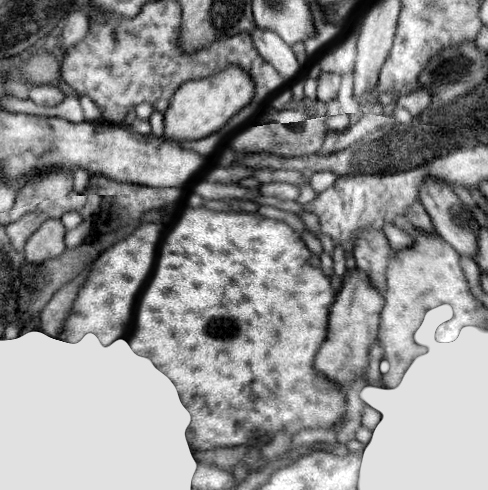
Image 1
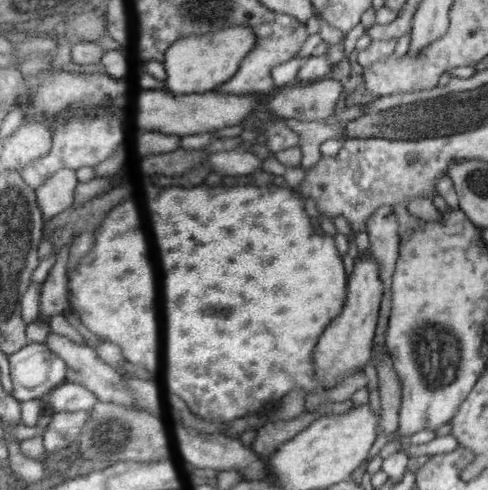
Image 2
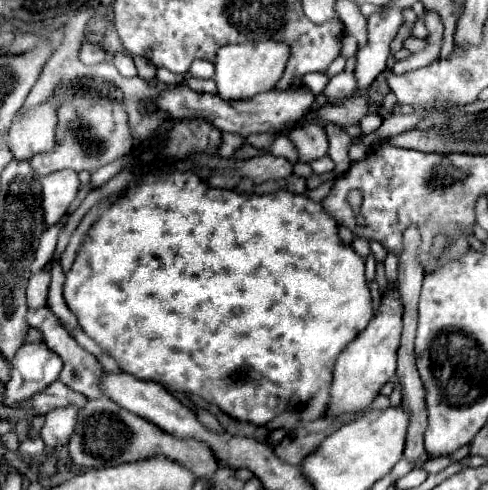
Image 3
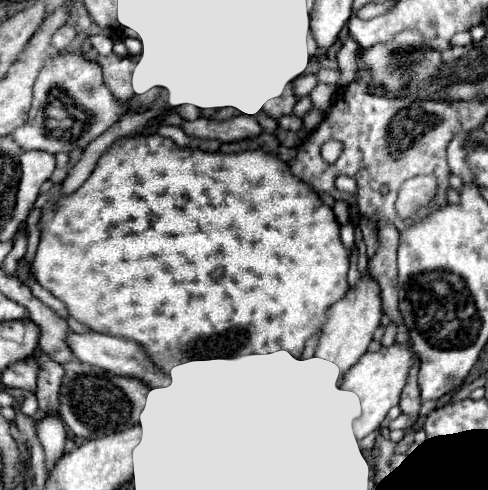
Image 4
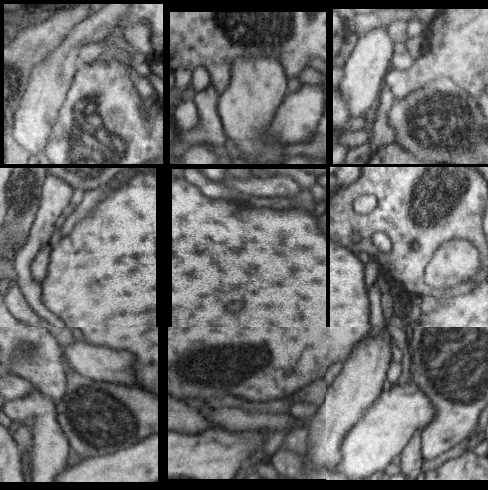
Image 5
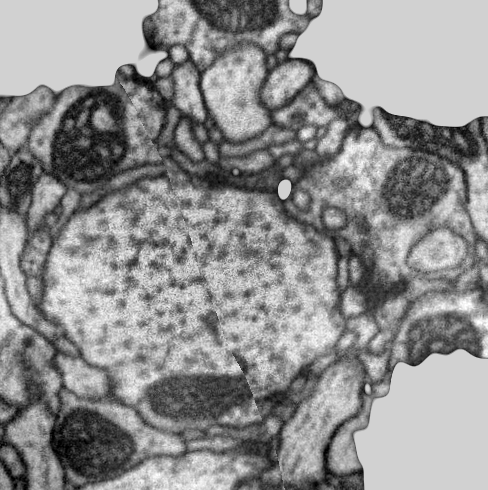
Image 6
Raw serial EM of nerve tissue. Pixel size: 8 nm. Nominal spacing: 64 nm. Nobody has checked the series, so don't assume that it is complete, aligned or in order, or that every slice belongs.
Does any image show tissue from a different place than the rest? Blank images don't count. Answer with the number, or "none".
none

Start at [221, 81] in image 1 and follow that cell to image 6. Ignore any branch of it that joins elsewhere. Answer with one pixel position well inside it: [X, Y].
[230, 87]

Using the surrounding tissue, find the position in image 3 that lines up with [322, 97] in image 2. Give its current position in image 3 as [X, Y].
[357, 107]

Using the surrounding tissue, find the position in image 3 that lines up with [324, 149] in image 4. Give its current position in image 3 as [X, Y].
[350, 192]

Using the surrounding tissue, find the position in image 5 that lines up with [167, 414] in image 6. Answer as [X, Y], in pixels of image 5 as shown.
[182, 385]

